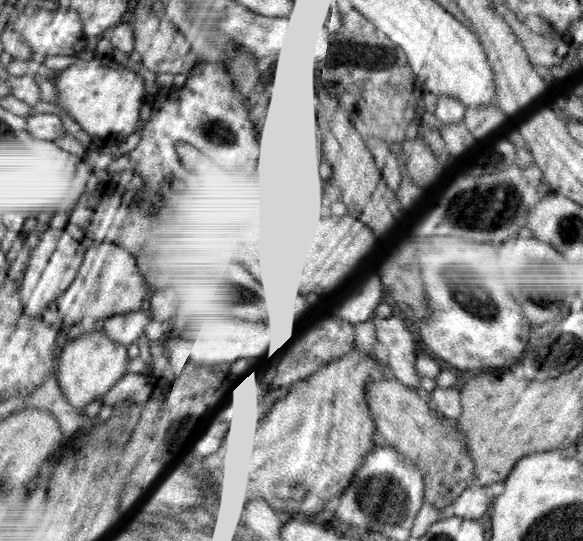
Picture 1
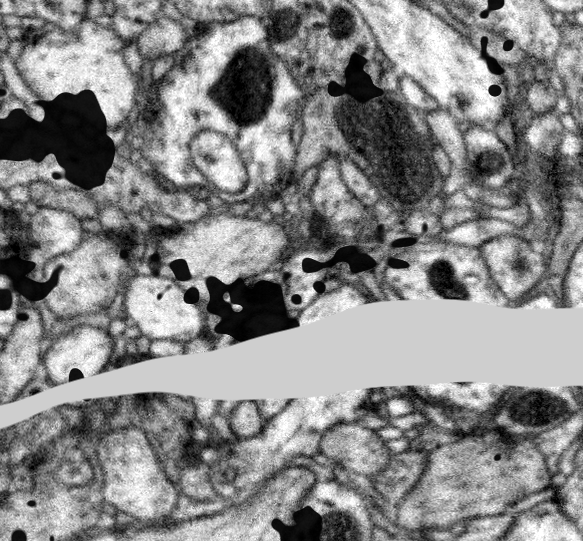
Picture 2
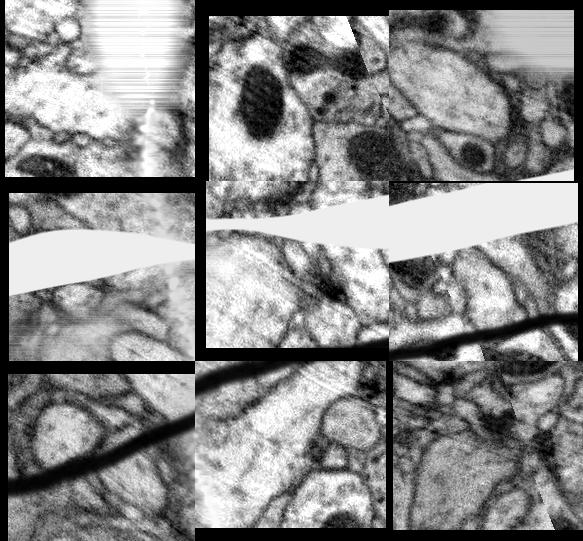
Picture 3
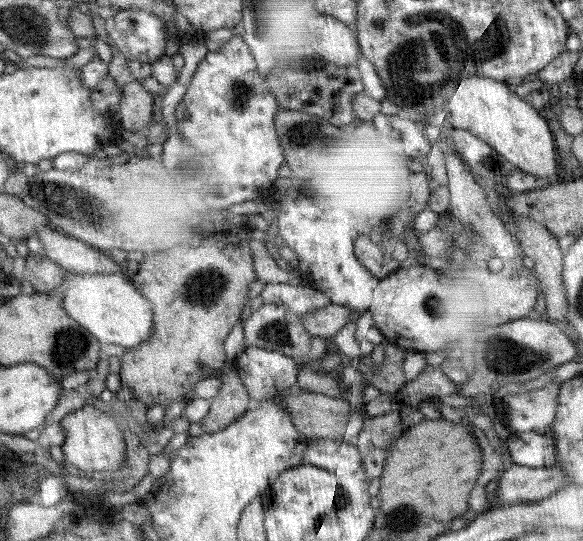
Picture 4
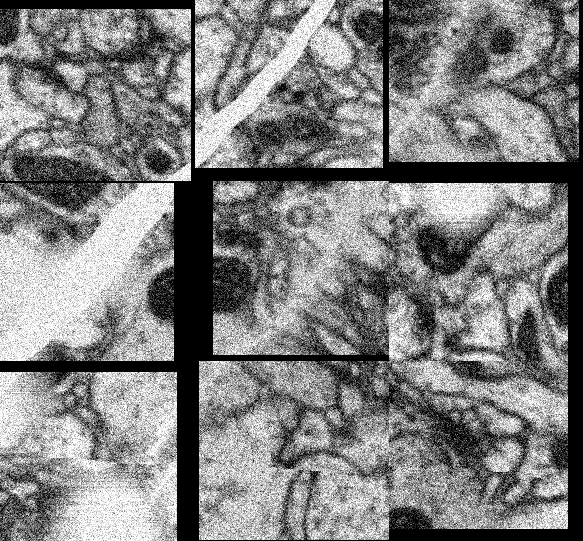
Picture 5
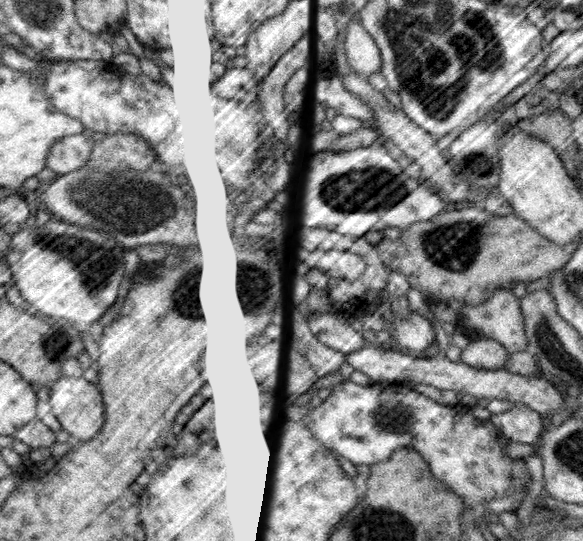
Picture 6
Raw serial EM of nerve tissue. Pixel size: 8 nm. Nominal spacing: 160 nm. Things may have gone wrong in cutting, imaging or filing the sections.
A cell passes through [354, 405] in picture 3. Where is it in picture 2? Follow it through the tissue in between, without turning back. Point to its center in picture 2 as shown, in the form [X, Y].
[357, 447]

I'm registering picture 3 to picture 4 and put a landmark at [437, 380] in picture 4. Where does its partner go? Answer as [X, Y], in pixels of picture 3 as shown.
[441, 404]

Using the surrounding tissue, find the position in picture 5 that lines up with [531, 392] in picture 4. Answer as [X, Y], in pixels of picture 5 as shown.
[506, 402]

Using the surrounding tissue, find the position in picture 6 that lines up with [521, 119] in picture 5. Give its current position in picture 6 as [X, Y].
[520, 141]

